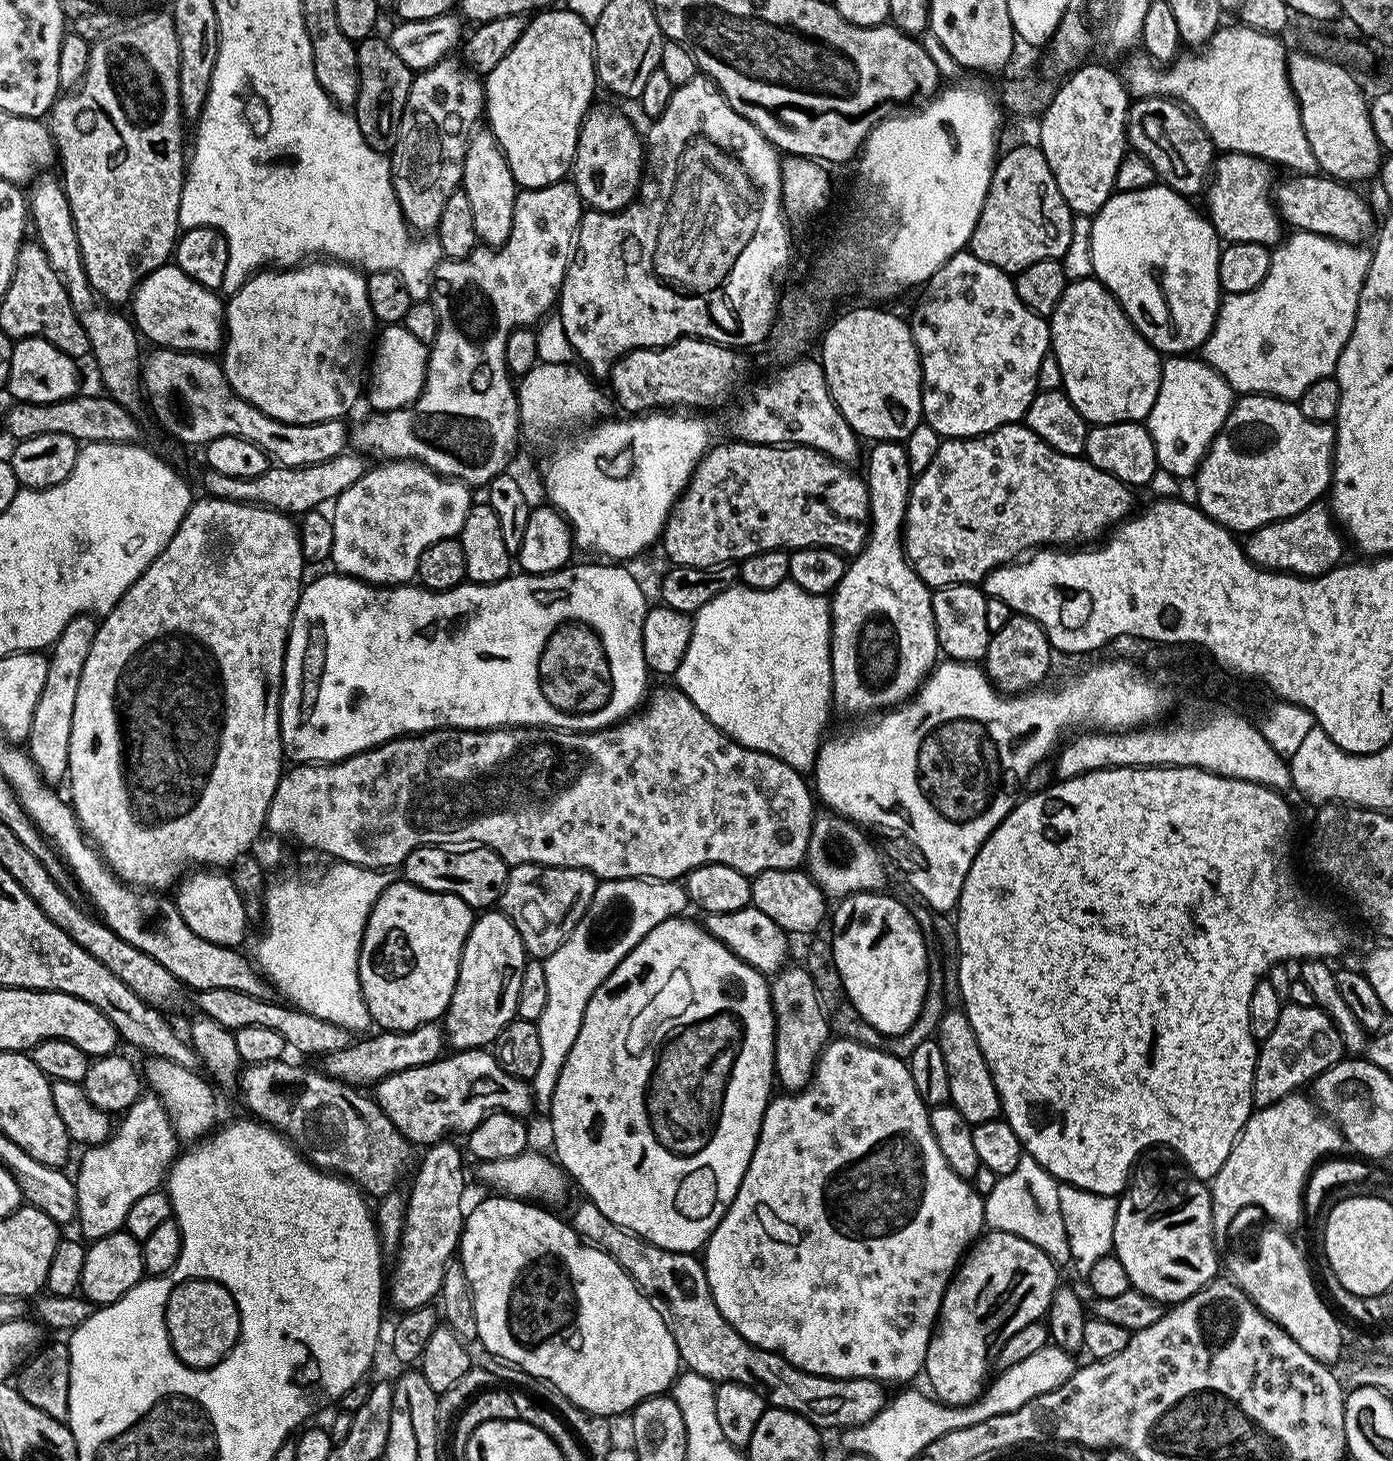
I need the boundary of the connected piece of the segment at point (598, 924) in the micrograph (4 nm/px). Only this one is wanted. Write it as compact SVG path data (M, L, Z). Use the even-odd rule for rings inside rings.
M622 878L621 880L600 880L594 890L594 898L590 898L590 906L586 914L574 926L574 930L543 961L546 970L546 1010L535 1020L538 1026L538 1038L542 1038L542 1063L538 1065L538 1074L530 1081L532 1094L537 1105L551 1105L554 1086L558 1082L558 1074L570 1054L570 1046L574 1046L574 1038L578 1038L579 1019L552 1020L554 1012L576 1012L583 1014L594 990L602 986L613 970L662 922L671 916L687 913L690 908L688 891L683 883L674 880L639 880L638 878Z

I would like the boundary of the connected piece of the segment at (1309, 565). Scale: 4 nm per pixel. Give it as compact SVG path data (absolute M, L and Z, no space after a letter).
M1320 502L1311 504L1309 508L1290 518L1275 520L1247 533L1242 547L1249 560L1257 568L1287 572L1305 578L1325 576L1330 569L1337 567L1345 559L1346 540L1331 511L1322 505Z

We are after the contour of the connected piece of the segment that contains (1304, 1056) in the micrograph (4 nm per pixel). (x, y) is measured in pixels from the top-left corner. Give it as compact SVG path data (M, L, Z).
M1285 1003L1278 1014L1278 1023L1270 1030L1270 1038L1259 1045L1256 1077L1252 1083L1252 1102L1265 1108L1284 1096L1291 1096L1303 1086L1311 1085L1330 1066L1345 1055L1344 1043L1334 1022L1321 1008Z

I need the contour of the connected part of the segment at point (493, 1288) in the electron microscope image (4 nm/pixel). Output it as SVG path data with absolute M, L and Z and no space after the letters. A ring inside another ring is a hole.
M492 1194L489 1195L489 1200L484 1200L476 1209L469 1211L464 1217L464 1232L460 1236L460 1246L458 1249L458 1261L461 1266L465 1268L466 1278L469 1280L469 1290L471 1292L471 1297L474 1306L474 1318L478 1318L478 1340L479 1343L484 1343L484 1348L488 1352L493 1352L494 1355L500 1359L505 1365L511 1366L513 1368L521 1368L526 1370L530 1374L534 1374L538 1378L542 1378L546 1382L550 1382L554 1387L556 1387L563 1396L567 1398L570 1402L574 1402L574 1406L582 1406L582 1410L590 1410L594 1414L599 1416L607 1416L609 1418L616 1418L619 1412L624 1412L624 1414L631 1413L633 1408L637 1408L643 1400L650 1398L651 1396L659 1396L661 1394L667 1393L671 1389L678 1373L681 1371L682 1365L680 1363L680 1355L678 1354L678 1346L674 1342L672 1337L672 1331L666 1326L666 1322L662 1318L662 1314L654 1307L650 1306L650 1302L640 1293L640 1287L636 1285L636 1281L630 1278L630 1274L617 1262L610 1254L606 1254L600 1248L593 1248L591 1244L585 1242L579 1234L572 1229L571 1223L559 1220L552 1211L547 1207L541 1206L536 1202L529 1202L527 1200L517 1200L511 1196L505 1196L503 1194Z

